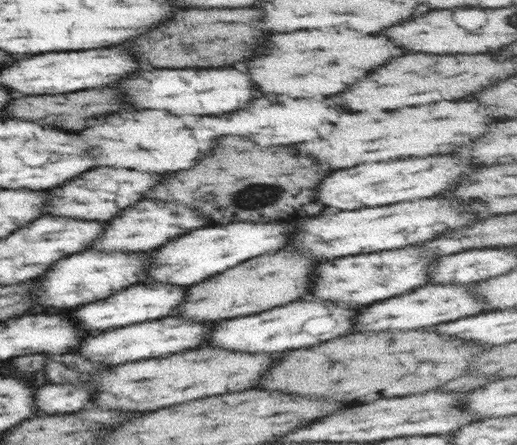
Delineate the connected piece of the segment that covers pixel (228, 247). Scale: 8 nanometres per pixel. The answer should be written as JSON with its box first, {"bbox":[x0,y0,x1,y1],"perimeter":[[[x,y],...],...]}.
{"bbox":[147,222,289,286],"perimeter":[[[235,222],[229,226],[211,226],[193,230],[183,234],[181,238],[165,242],[151,252],[151,262],[147,268],[147,276],[153,282],[165,282],[175,286],[191,286],[203,282],[231,266],[237,266],[249,258],[255,258],[265,252],[281,250],[289,242],[289,222],[277,224],[249,224],[249,222]]]}

